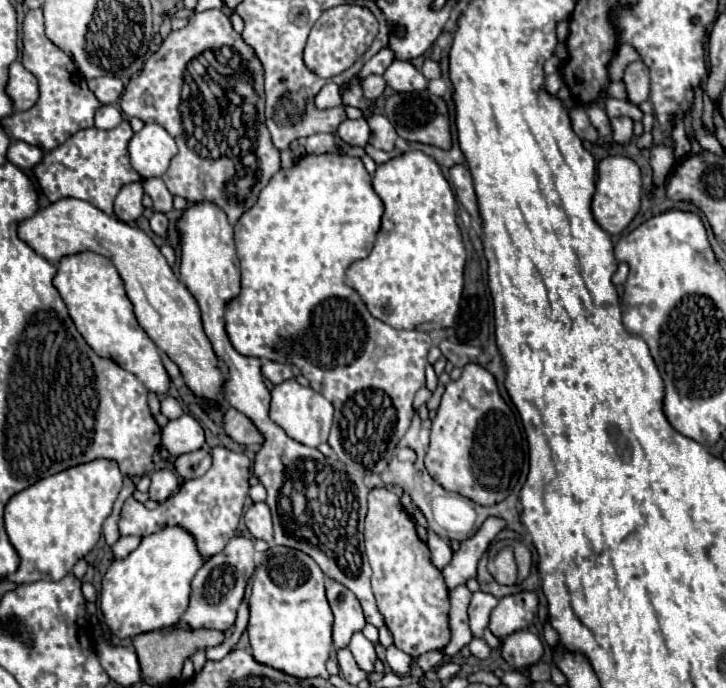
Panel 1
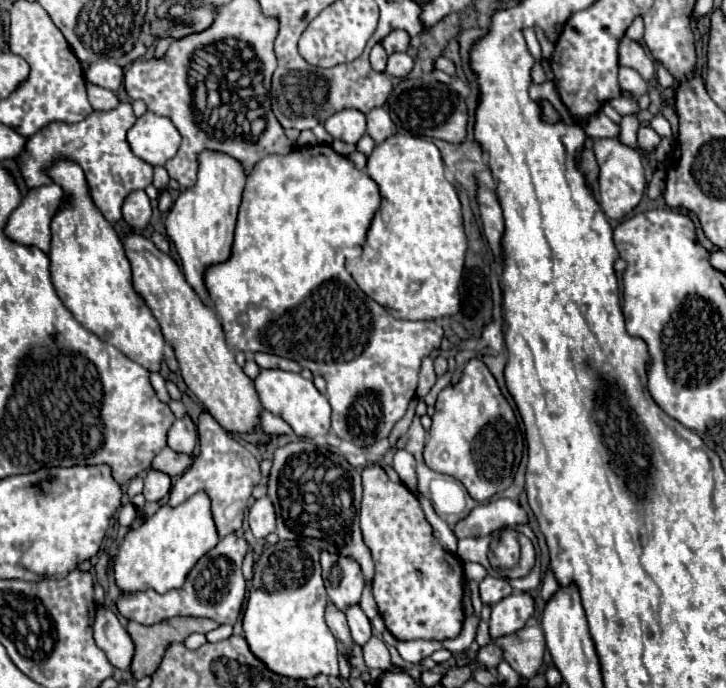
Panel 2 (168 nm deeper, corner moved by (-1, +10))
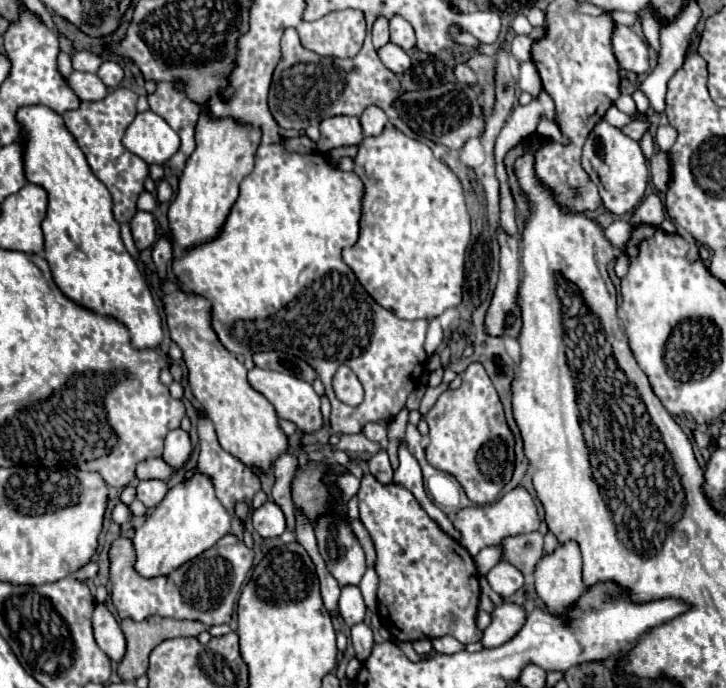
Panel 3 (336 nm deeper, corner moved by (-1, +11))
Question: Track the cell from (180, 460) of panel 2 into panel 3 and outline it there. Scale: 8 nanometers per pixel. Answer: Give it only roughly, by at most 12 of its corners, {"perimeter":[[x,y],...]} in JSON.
{"perimeter":[[164,458],[144,460],[138,480],[168,480],[174,474]]}

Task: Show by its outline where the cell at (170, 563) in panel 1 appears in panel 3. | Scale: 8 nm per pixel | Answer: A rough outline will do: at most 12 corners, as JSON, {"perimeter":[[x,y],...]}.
{"perimeter":[[206,476],[176,484],[136,528],[134,570],[168,576],[232,516]]}

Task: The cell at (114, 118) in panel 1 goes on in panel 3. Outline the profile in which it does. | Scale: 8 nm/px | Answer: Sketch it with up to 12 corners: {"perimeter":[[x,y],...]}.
{"perimeter":[[72,72],[70,88],[80,100],[104,100],[108,88],[96,74]]}

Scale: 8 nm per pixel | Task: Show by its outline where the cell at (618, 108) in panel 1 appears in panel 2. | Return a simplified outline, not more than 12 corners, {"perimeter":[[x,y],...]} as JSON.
{"perimeter":[[612,99],[610,105],[620,115],[638,113],[636,99]]}

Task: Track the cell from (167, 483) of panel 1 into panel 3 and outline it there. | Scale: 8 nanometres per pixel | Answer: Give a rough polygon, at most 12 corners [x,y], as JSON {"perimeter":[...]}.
{"perimeter":[[140,480],[138,500],[154,508],[166,496],[164,480]]}

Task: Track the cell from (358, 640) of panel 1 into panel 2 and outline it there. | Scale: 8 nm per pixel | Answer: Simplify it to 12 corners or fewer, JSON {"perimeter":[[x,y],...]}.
{"perimeter":[[360,605],[346,609],[352,639],[364,645],[370,639],[370,619]]}

